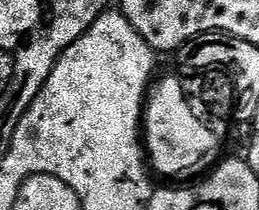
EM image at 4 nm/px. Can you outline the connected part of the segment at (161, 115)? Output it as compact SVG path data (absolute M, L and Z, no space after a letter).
M174 74L166 77L157 88L155 85L142 112L142 140L146 145L147 159L151 167L156 167L164 176L180 176L198 167L207 156L214 155L222 148L222 143L217 139L212 140L212 135L196 124L196 116L188 112L188 104L184 104L184 96L180 96L180 79L179 75Z

